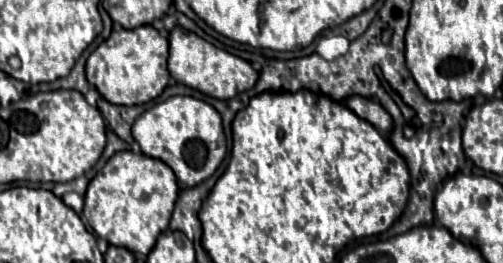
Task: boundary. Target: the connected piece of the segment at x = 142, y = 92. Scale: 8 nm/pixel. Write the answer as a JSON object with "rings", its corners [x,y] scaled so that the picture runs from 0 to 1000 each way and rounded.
{"rings":[[[278,99],[266,114],[235,106],[171,228],[171,304],[219,395],[243,403],[290,395],[314,373],[334,319],[338,281],[330,266],[330,228],[334,152],[322,144],[310,106],[302,99]]]}

